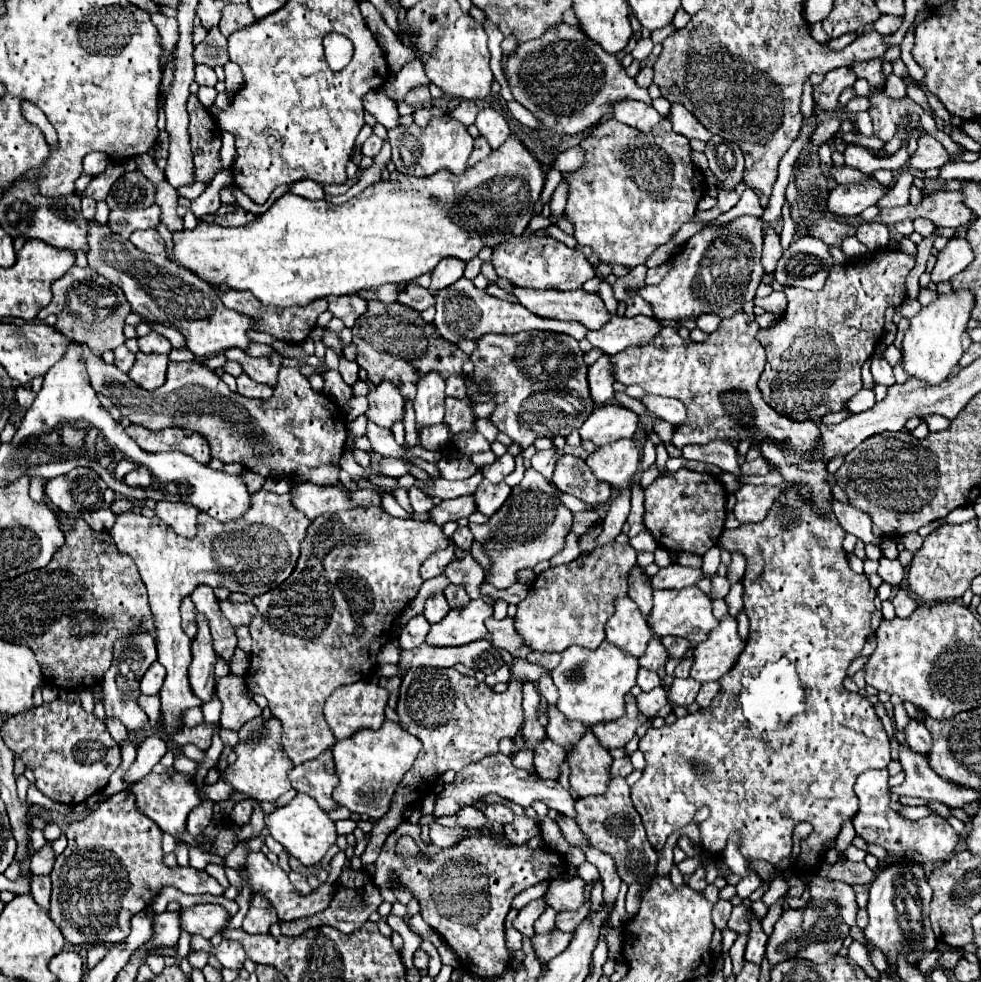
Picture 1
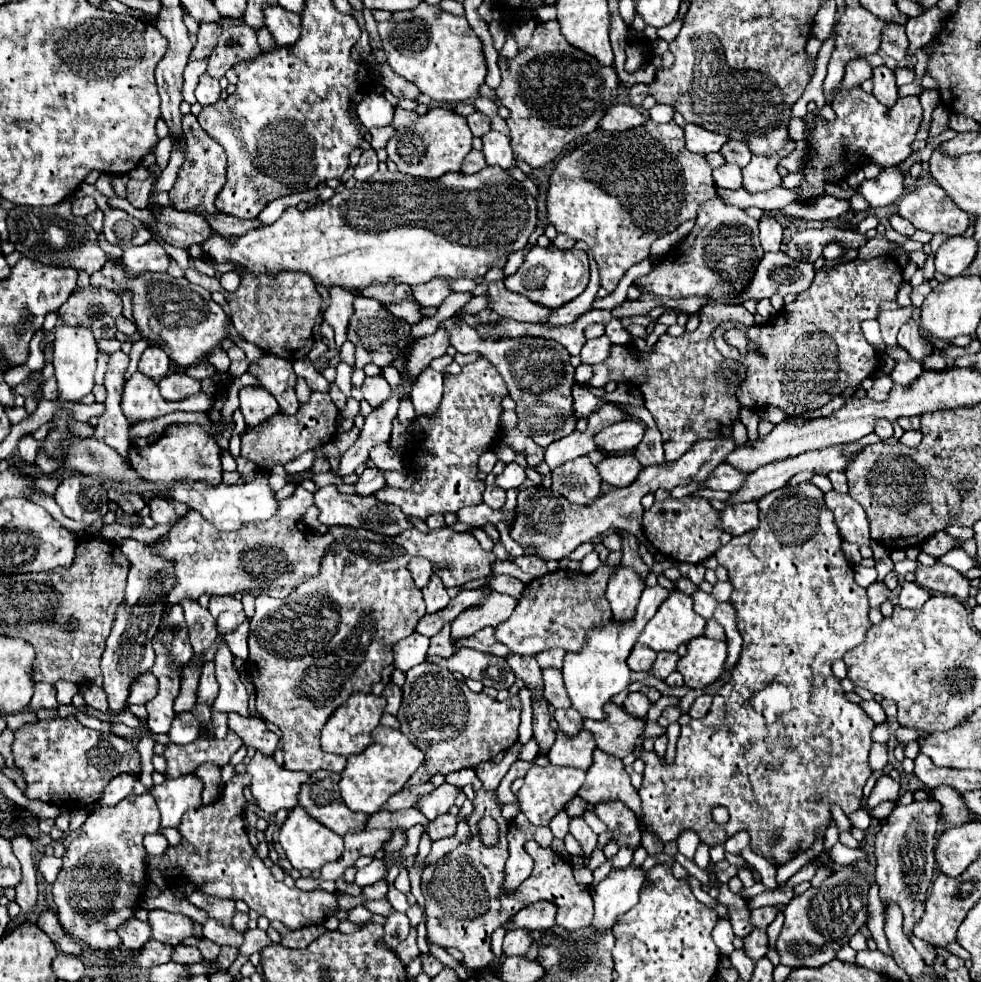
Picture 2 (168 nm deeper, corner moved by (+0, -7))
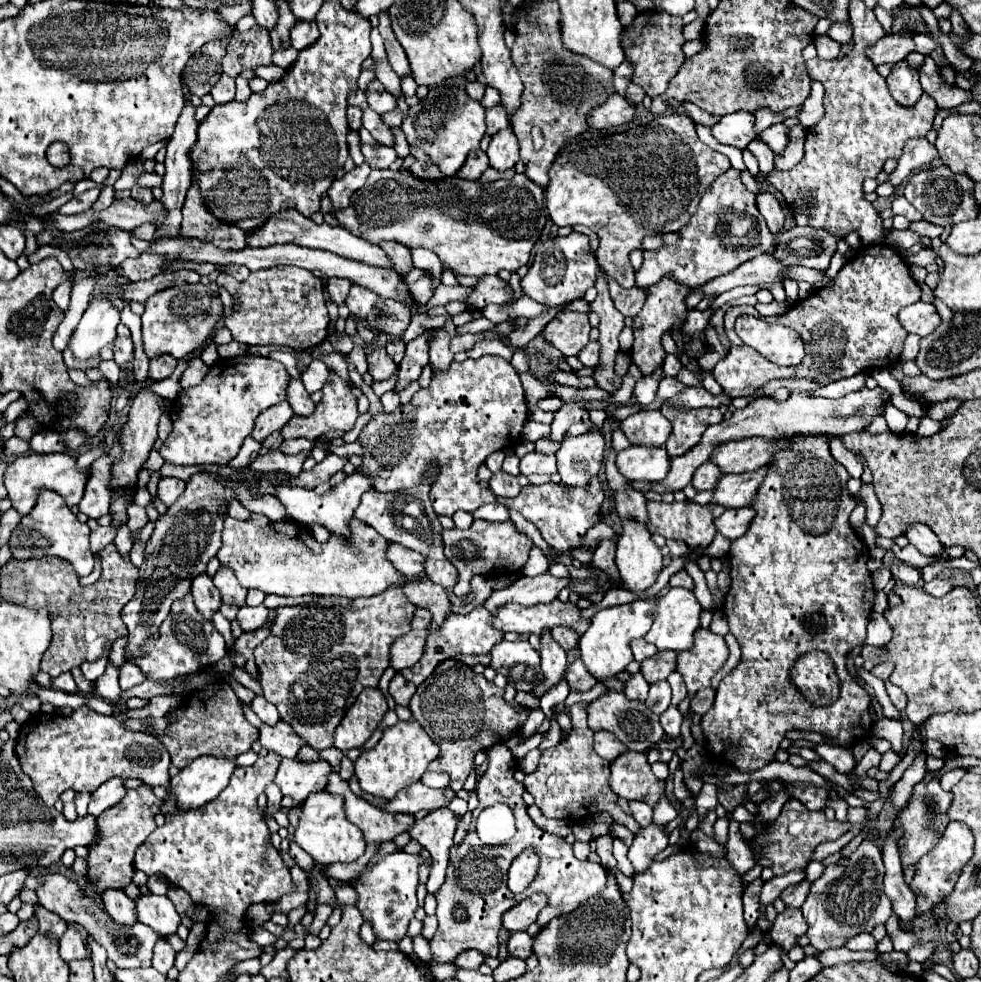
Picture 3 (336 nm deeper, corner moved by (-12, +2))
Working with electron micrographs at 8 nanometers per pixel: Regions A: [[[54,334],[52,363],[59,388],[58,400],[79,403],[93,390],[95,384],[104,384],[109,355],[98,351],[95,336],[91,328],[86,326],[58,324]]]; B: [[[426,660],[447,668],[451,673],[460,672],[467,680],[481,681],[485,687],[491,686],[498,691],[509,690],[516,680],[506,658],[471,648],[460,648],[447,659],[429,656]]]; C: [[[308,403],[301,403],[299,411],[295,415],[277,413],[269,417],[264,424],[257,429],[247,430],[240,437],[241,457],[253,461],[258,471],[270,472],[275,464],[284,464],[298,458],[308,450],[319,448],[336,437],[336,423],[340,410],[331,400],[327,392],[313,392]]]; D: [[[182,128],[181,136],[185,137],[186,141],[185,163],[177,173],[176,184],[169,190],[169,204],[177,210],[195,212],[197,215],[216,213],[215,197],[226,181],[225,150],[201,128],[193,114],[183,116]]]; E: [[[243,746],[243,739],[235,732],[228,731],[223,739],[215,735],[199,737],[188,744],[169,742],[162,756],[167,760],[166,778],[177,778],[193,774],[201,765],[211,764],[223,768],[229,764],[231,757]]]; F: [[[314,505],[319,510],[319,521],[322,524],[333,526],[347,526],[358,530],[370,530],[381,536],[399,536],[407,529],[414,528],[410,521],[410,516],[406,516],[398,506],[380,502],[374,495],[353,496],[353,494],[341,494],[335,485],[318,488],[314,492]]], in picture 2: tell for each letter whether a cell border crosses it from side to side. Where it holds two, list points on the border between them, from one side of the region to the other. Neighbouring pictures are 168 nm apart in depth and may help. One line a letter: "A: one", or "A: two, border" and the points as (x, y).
A: two, border (99, 352), (93, 372), (94, 384)
B: one
C: one
D: one
E: one
F: one

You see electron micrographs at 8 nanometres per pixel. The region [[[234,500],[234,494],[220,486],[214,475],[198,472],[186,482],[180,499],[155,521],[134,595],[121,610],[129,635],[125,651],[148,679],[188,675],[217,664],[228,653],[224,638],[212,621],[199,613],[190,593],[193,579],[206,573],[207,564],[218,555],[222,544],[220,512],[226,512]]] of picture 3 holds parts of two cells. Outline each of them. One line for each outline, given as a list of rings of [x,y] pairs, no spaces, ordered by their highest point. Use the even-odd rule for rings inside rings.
[[[198,472],[186,482],[180,499],[155,521],[153,534],[144,550],[143,564],[139,567],[134,595],[121,610],[121,619],[129,635],[125,650],[129,660],[146,655],[144,646],[158,639],[172,603],[191,593],[193,579],[206,573],[207,564],[218,555],[222,544],[220,512],[226,512],[234,500],[234,494],[220,486],[214,475]]]
[[[192,595],[176,600],[160,627],[156,641],[147,642],[144,646],[146,655],[132,660],[148,679],[170,680],[180,675],[188,675],[217,664],[227,654],[226,644],[220,632],[217,632],[212,621],[204,619],[194,605]]]

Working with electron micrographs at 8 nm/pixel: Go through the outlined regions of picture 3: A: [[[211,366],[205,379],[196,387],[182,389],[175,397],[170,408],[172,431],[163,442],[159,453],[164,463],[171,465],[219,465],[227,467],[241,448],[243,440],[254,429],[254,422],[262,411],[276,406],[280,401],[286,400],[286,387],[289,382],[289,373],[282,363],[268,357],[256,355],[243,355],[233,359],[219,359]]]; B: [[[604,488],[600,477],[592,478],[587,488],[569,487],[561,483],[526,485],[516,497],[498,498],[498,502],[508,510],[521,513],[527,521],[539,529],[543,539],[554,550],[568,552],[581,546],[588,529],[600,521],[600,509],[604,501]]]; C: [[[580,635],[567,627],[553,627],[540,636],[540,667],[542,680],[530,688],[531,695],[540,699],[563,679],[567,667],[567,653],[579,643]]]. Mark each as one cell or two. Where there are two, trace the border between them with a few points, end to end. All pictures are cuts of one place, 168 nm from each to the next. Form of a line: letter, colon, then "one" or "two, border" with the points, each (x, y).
A: one
B: one
C: two, border (550, 630), (551, 638), (566, 653)

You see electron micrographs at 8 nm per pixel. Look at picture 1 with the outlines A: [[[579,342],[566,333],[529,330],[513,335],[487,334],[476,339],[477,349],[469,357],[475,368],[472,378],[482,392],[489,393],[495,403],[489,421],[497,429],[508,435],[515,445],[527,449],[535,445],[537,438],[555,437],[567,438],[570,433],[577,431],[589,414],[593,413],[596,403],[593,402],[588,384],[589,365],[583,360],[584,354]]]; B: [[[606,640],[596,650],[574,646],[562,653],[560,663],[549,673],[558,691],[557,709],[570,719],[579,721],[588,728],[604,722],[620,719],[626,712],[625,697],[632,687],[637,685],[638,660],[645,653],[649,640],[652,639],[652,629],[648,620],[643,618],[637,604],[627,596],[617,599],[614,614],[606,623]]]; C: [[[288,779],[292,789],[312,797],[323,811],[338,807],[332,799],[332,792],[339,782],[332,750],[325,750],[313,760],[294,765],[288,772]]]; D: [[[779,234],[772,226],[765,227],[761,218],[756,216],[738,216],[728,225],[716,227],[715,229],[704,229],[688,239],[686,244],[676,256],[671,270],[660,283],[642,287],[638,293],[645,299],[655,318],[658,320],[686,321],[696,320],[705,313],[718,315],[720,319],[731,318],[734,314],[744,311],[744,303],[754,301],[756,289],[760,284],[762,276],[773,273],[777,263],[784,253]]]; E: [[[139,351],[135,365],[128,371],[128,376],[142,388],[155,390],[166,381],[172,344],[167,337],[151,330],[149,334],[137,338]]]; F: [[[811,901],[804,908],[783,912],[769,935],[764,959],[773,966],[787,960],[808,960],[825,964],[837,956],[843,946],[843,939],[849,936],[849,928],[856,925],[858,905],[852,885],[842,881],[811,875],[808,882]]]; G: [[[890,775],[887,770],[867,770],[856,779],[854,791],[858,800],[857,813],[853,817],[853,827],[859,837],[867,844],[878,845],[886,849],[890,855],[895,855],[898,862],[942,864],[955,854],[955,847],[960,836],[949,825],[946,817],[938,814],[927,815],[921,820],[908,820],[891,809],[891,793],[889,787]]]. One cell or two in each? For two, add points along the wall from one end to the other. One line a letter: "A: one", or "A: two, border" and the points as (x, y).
A: one
B: two, border (605, 640), (630, 653), (637, 660)
C: one
D: two, border (765, 227), (760, 263), (766, 272)
E: two, border (139, 351), (161, 353), (167, 356)
F: two, border (811, 900), (829, 899), (832, 901), (836, 906), (838, 915), (849, 927)
G: one

